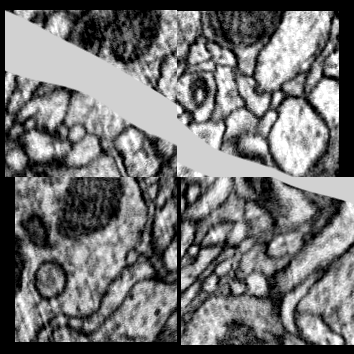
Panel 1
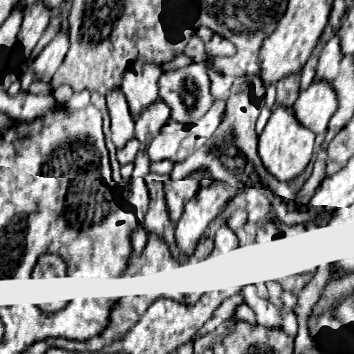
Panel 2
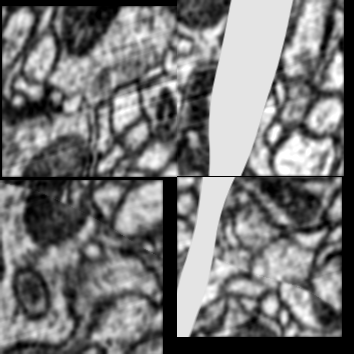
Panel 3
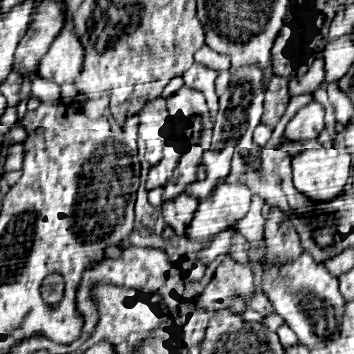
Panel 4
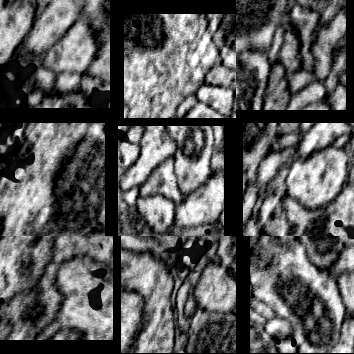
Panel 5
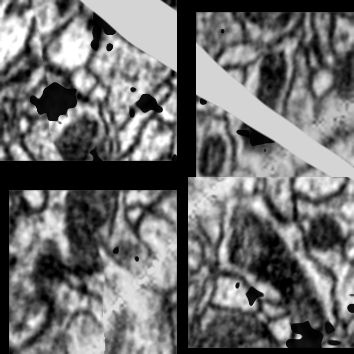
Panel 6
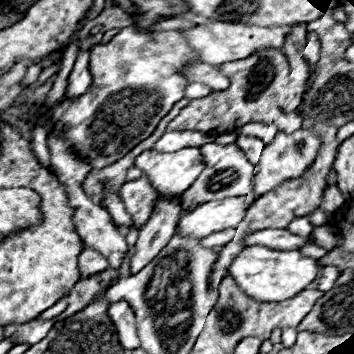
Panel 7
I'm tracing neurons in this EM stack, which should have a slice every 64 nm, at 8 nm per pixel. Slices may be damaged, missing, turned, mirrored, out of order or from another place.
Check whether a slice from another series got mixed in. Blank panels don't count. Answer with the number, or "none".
none

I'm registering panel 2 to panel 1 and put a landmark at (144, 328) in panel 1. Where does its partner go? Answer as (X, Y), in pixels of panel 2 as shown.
(164, 348)

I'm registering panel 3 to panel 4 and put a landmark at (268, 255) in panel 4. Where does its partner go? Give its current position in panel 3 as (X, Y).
(238, 233)

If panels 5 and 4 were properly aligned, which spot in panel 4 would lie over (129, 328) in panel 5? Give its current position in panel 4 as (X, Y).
(133, 324)

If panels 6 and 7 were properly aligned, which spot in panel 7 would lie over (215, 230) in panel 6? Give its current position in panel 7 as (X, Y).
(152, 256)

